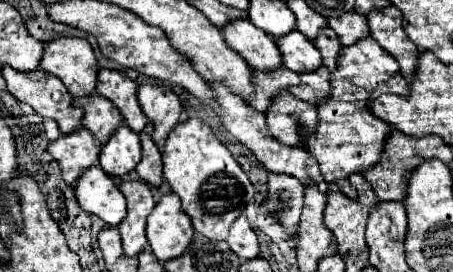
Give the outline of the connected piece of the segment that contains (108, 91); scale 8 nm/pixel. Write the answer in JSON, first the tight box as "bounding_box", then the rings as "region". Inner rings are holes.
{"bounding_box":[97,69,147,133],"region":[[[99,69],[97,93],[109,99],[121,111],[127,127],[131,127],[135,133],[143,131],[143,127],[147,125],[147,117],[141,111],[137,99],[137,83],[131,81],[123,71]]]}

